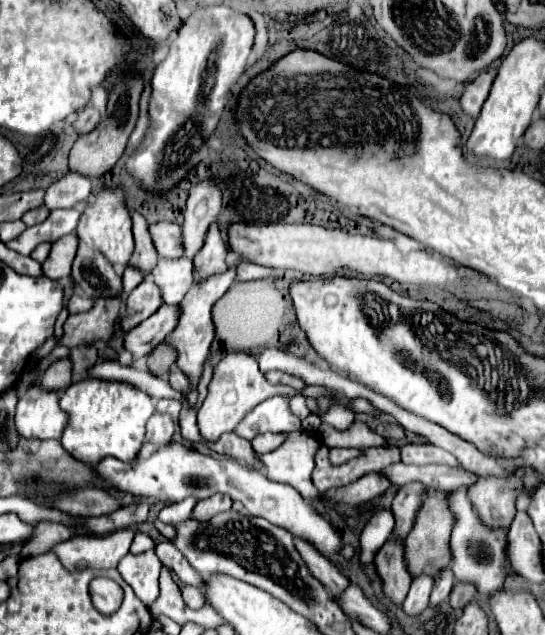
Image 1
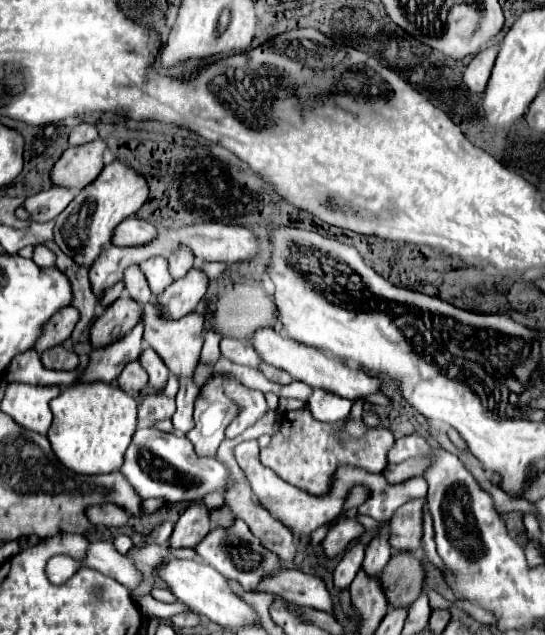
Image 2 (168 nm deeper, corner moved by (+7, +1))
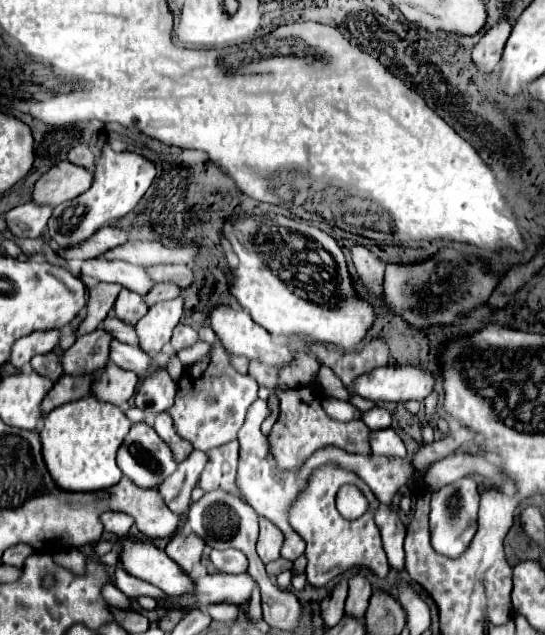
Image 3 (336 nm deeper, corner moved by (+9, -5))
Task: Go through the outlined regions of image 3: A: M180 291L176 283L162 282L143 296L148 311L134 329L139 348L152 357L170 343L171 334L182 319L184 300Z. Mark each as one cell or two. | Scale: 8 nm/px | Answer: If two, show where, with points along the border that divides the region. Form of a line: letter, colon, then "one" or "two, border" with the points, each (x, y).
A: two, border (179, 296), (157, 302), (148, 308)

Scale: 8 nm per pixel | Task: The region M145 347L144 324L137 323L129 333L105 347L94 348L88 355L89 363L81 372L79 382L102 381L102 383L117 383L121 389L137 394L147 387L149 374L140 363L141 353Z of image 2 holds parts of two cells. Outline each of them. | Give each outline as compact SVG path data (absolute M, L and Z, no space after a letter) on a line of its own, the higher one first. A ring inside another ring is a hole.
M139 322L113 344L94 348L88 355L90 361L81 372L79 382L116 383L127 364L140 360L144 347L144 324Z
M140 360L131 361L123 369L116 383L121 389L137 394L147 387L149 374L142 367Z

